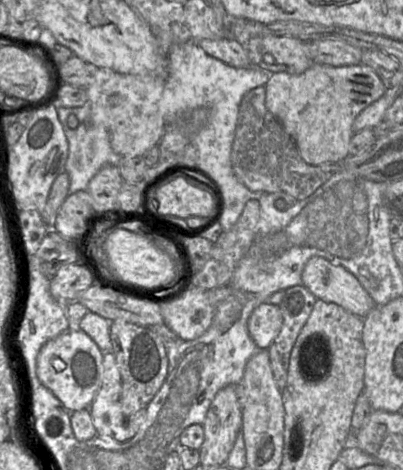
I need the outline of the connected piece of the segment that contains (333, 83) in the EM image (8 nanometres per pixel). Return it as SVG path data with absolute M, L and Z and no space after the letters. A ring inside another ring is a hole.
M313 64L300 74L273 73L264 87L266 108L279 120L293 139L302 159L310 165L342 162L348 157L355 118L362 110L381 98L387 90L373 69L363 64L339 67Z

